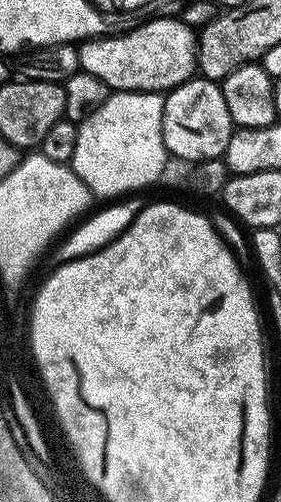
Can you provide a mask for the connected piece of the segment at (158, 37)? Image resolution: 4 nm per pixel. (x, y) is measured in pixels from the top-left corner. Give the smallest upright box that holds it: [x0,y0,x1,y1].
[77,17,197,94]

